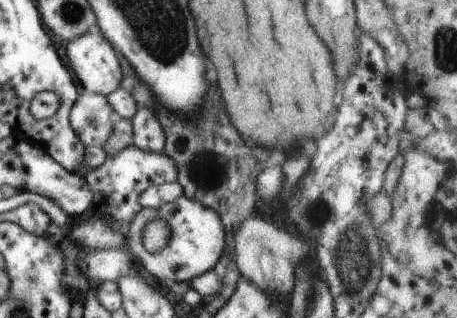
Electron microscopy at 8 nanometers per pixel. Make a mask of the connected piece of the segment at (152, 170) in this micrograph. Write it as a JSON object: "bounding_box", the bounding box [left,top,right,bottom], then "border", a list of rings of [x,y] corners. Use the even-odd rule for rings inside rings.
{"bounding_box":[83,146,176,228],"border":[[[130,146],[116,155],[107,155],[106,161],[96,169],[88,171],[88,175],[83,179],[86,179],[93,193],[89,213],[108,217],[112,221],[112,226],[125,228],[134,221],[136,213],[142,208],[139,197],[145,189],[176,181],[176,165],[170,157],[162,153]]]}

